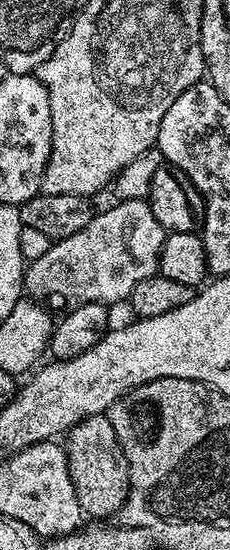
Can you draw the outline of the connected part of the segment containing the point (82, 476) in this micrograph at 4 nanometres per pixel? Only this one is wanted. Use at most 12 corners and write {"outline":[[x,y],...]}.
{"outline":[[106,414],[66,432],[84,516],[118,516],[129,465]]}

